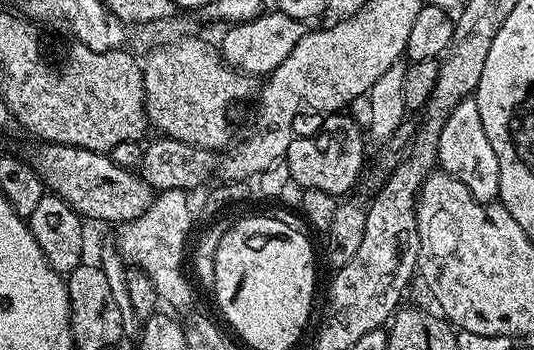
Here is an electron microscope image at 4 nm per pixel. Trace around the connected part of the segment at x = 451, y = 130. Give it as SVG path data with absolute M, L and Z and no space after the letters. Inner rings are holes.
M475 99L458 102L458 106L454 106L454 110L446 118L442 134L438 138L436 158L442 171L462 182L462 186L466 186L466 190L470 190L474 198L492 202L499 197L498 157L494 155L494 146L490 146L490 138L486 138L486 129L482 127L482 118L478 114Z

